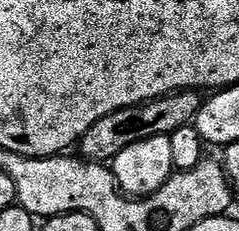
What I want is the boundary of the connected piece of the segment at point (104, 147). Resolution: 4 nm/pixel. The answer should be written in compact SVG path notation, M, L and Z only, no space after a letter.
M199 91L171 92L169 96L159 96L157 100L150 100L146 104L130 106L118 110L114 114L106 114L80 140L78 152L83 159L97 162L111 162L119 152L126 150L126 146L134 146L134 142L142 142L142 138L155 136L171 136L174 130L192 124L195 121L202 103Z

